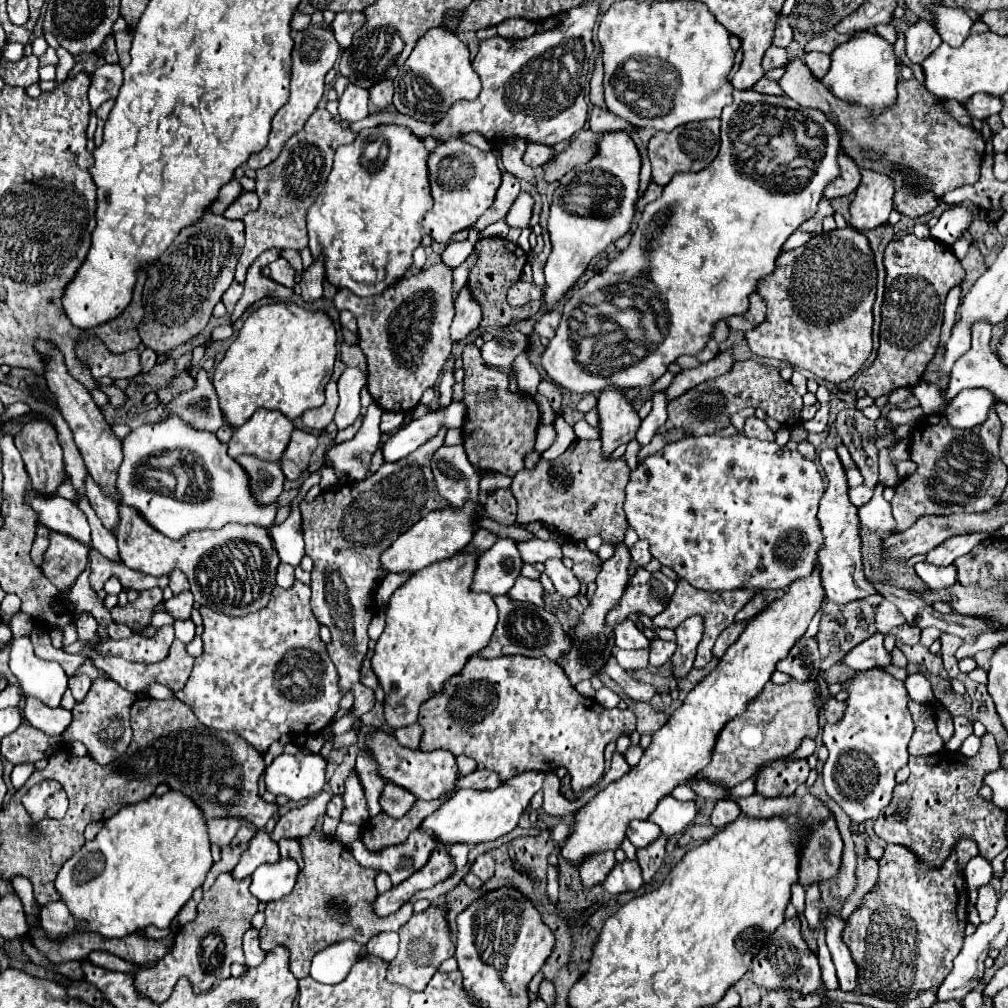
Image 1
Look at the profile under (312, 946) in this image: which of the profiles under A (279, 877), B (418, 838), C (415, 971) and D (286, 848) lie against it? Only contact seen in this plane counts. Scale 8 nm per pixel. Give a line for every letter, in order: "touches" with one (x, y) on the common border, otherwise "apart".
A: touches (290, 892)
B: touches (358, 861)
C: touches (406, 922)
D: touches (302, 853)

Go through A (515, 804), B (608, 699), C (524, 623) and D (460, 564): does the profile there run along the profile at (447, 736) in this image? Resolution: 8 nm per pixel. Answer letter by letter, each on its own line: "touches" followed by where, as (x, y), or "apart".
A: touches (524, 771)
B: touches (602, 705)
C: touches (517, 654)
D: touches (442, 686)

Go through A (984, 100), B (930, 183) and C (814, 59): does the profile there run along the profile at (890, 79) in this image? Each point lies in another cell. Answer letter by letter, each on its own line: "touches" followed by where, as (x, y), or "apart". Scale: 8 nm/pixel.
A: apart
B: touches (843, 99)
C: touches (828, 68)

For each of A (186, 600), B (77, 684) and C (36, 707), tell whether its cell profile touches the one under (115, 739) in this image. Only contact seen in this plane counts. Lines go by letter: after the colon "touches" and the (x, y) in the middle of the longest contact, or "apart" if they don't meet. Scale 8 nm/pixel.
A: apart
B: touches (86, 694)
C: touches (68, 725)

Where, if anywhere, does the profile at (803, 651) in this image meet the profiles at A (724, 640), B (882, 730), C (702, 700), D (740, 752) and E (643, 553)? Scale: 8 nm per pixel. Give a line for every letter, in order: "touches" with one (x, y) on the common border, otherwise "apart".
A: apart
B: apart
C: touches (789, 651)
D: touches (804, 681)
E: apart

